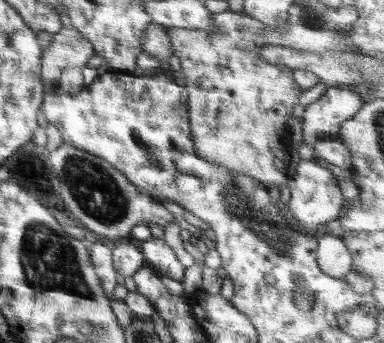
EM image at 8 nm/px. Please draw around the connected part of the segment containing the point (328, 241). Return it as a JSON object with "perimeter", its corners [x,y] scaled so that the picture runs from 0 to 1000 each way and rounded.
{"perimeter":[[[867,676],[826,700],[826,761],[833,784],[870,810],[901,810],[917,784],[917,743],[888,685]]]}

